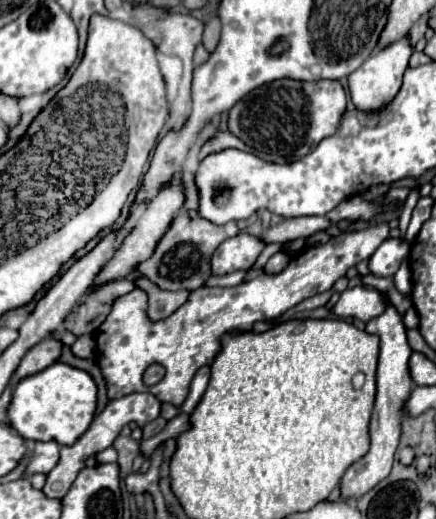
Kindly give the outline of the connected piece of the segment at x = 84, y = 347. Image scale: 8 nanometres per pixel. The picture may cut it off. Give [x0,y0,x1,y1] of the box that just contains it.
[71,335,97,359]

